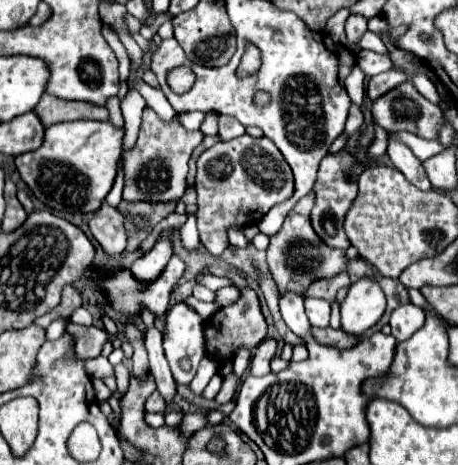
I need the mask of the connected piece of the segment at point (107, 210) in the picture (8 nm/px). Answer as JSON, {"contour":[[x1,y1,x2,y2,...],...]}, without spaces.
{"contour":[[103,203,101,209,97,209,89,219,89,231,109,257,119,255,125,249,127,235,123,227,123,215,115,207]]}

